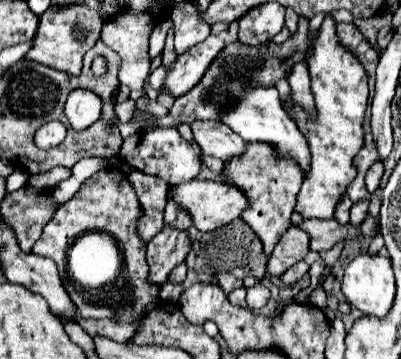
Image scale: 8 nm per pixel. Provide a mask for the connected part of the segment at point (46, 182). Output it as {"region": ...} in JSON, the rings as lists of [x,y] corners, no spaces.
{"region":[[[52,168],[52,170],[48,170],[48,172],[44,172],[44,174],[34,174],[30,180],[28,180],[28,184],[30,186],[42,186],[42,188],[52,188],[52,186],[56,186],[60,180],[68,180],[72,176],[72,170],[70,168]]]}

